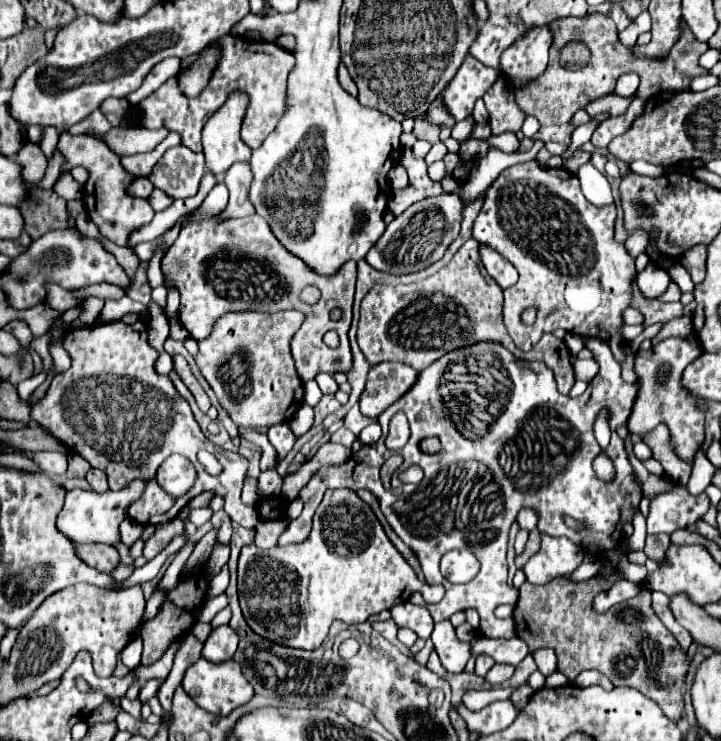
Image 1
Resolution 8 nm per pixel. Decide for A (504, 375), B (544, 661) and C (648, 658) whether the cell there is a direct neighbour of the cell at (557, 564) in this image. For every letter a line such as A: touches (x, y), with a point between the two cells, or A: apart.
A: touches (567, 538)
B: apart
C: touches (546, 582)

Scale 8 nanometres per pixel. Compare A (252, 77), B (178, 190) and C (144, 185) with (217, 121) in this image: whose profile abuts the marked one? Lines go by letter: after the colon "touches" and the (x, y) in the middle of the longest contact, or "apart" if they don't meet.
A: touches (241, 123)
B: touches (204, 160)
C: apart

